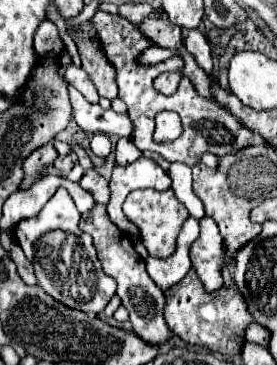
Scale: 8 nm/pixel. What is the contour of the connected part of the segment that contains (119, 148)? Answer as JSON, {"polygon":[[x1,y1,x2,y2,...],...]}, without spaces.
{"polygon":[[121,137,117,141,115,153,117,153,117,163,121,163,121,165,131,163,131,161,135,161,135,157,141,155,141,151,135,147,135,143,129,137]]}

